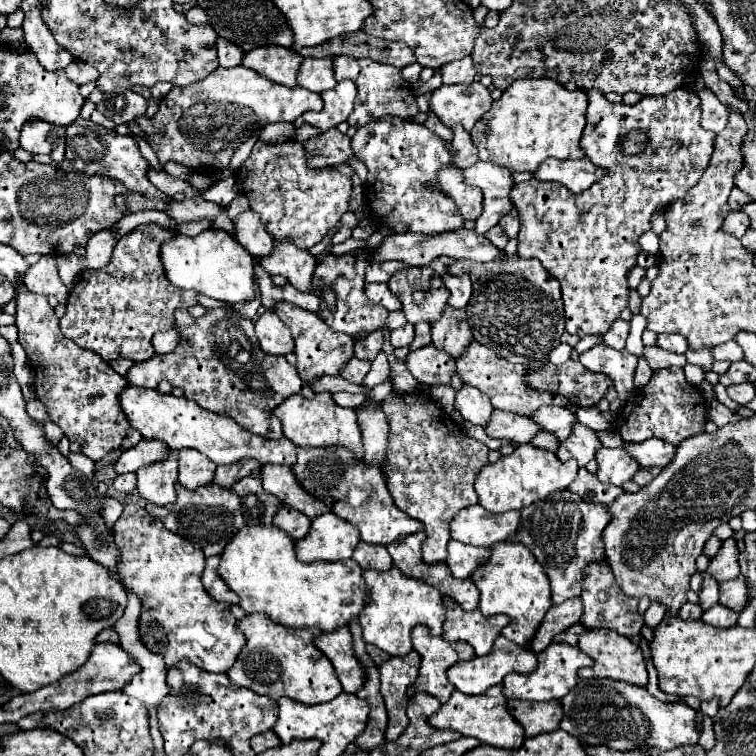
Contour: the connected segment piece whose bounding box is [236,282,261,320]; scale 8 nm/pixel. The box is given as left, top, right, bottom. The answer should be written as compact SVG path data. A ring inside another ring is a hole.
M255 282L256 299L252 301L246 301L246 303L236 303L236 311L242 315L242 317L250 320L254 319L256 311L261 306L260 290L258 284Z

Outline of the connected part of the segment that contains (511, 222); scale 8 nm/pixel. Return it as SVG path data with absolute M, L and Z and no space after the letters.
M512 209L510 213L506 213L506 215L500 219L500 223L498 223L498 225L506 231L506 235L508 235L508 237L516 237L516 235L518 235L518 229L520 229L518 211L516 211L516 209Z

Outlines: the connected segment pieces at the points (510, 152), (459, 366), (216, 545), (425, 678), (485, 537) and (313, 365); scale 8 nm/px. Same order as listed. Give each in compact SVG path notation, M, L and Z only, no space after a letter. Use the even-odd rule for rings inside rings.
M516 79L472 129L480 159L498 163L510 173L532 173L548 157L582 159L578 141L586 125L586 107L588 95L580 89L568 91L552 79ZM478 139L484 143L480 145Z
M472 341L470 347L466 349L466 353L456 359L456 373L458 373L458 377L464 383L470 383L472 387L478 387L482 393L486 393L490 403L496 409L512 411L512 413L526 415L526 417L532 417L534 411L538 411L538 407L544 407L544 405L566 405L568 403L560 395L540 393L540 391L534 391L534 389L528 387L524 375L528 371L532 371L532 369L538 369L538 367L542 367L540 361L532 361L530 365L512 365L506 359L500 359L498 355L494 355L494 351L490 351L488 347L476 343L476 341Z
M178 485L176 495L178 495L178 499L174 505L166 505L166 507L146 505L146 509L150 511L152 517L160 519L166 525L166 529L182 535L190 543L200 545L206 557L220 555L220 551L226 547L226 543L230 543L232 535L238 533L238 529L242 529L246 525L244 517L242 517L242 501L230 489L198 487L198 489L190 491L184 485Z
M418 625L412 631L412 645L422 657L416 689L434 695L440 703L446 703L454 691L446 679L446 671L458 661L474 659L474 649L466 643L446 643L442 637L432 637L424 625Z
M482 505L462 509L450 525L452 539L468 545L490 547L506 541L520 527L520 511L508 511L506 515L490 515Z
M278 303L276 315L292 331L292 337L294 337L294 343L296 343L294 353L298 357L296 369L298 369L298 375L300 375L302 381L310 383L314 377L322 377L322 375L336 377L336 375L340 375L340 369L354 357L354 339L350 335L330 331L328 323L318 313L298 309L296 305L290 305L290 303Z

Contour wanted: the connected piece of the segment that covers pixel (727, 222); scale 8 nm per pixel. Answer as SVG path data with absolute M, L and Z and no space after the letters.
M730 211L728 217L724 219L724 225L722 227L724 227L726 233L742 239L746 235L746 231L750 229L750 217L744 211L736 211L736 213Z

